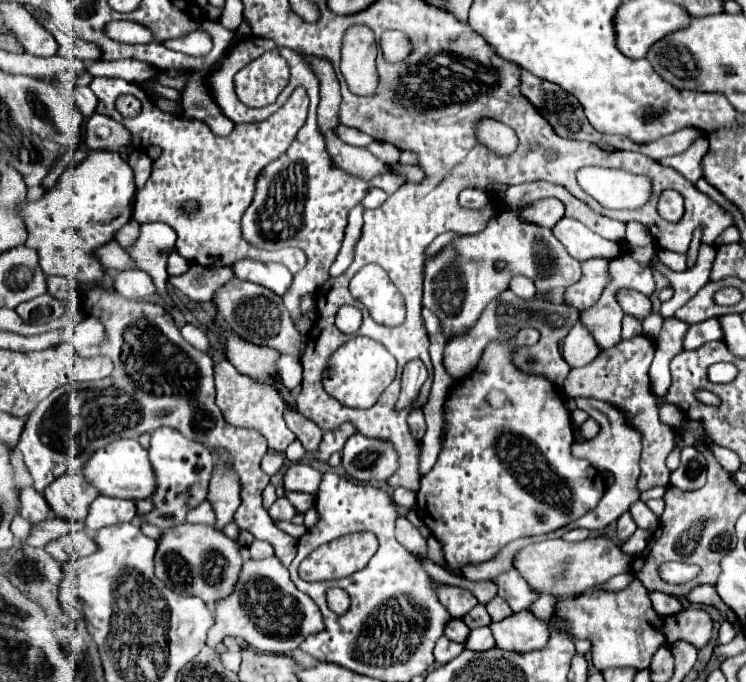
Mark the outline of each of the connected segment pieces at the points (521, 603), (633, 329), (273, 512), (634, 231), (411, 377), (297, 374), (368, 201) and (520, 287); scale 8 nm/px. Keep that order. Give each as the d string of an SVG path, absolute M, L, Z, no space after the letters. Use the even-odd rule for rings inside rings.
M507 570L499 576L495 576L493 582L497 584L497 596L501 596L513 608L513 612L527 610L531 606L531 602L535 602L535 598L539 598L539 594L535 594L527 586L527 582L523 582L523 578L519 578L517 570Z
M623 316L623 340L627 338L633 338L637 334L643 332L643 326L641 326L641 320L633 318L633 316Z
M277 498L275 504L267 510L271 520L273 522L279 522L279 520L291 520L295 516L295 508L291 506L291 502L287 498Z
M629 222L627 224L627 242L633 246L647 246L653 242L649 230L637 222Z
M411 360L403 370L403 390L401 390L401 396L395 404L395 408L403 410L403 408L413 406L425 380L427 380L427 368L423 366L423 362Z
M283 355L279 358L277 366L279 366L279 374L281 374L281 380L283 380L287 390L291 390L297 384L301 384L302 364L300 358Z
M371 188L367 192L367 198L363 198L363 206L371 206L371 208L379 208L383 202L387 200L387 194L381 188Z
M515 278L515 282L511 282L511 290L523 300L531 300L535 296L535 286L529 278Z

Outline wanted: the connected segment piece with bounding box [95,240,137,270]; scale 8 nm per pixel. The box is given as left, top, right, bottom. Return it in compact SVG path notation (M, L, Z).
M111 240L111 244L107 242L105 246L99 246L99 250L95 252L99 258L99 262L105 266L105 268L113 268L113 270L125 270L129 266L137 268L135 262L129 258L129 254L117 244L117 240Z

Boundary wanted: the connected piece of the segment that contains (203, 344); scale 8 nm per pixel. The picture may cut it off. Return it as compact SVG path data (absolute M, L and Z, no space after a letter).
M187 324L187 326L183 326L183 328L181 328L181 334L183 334L183 338L185 338L189 344L193 344L197 350L203 350L203 352L207 352L207 350L209 350L207 336L205 336L199 328L195 328L195 326Z

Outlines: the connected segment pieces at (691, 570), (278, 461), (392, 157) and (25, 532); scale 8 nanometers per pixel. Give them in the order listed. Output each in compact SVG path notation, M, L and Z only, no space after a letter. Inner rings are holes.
M663 562L659 566L659 576L669 584L685 584L699 574L699 566L685 562Z
M269 452L269 454L265 454L263 460L261 460L261 468L263 468L263 472L267 472L269 476L277 474L283 464L285 464L285 456L283 456L283 454L277 454L277 452Z
M373 141L373 144L367 146L367 150L371 150L375 156L379 156L381 162L385 164L395 164L400 160L401 151L386 142Z
M21 514L15 516L15 522L11 524L11 532L17 540L25 540L29 536L29 530L31 530L31 524L27 520L21 518Z

